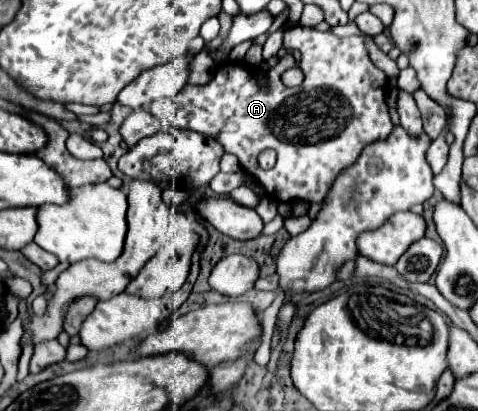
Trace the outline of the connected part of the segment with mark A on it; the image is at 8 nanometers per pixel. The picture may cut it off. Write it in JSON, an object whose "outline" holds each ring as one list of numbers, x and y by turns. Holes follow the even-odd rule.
{"outline":[[294,25,284,29,284,49,286,55,268,71,268,89,258,87,256,77,248,65,228,61,214,71,212,81,208,85,186,85,174,99,160,99,142,109,158,115,168,127,174,125,178,129,192,129,198,133,212,135,226,149,226,153,238,157,244,171,248,175,254,175,254,179,264,187,268,197,286,203,296,199,316,203,324,199,324,195,336,181,336,175,340,175,344,167,352,165,368,143,376,143,390,135,394,125,390,121,390,111,386,105,388,77,370,61,362,37,336,37,330,31,322,33,316,29],[290,67,300,67,304,75,304,81,298,87,286,87,280,79,282,73],[268,147,278,153,278,161,274,169,262,171,256,159,260,151]]}

